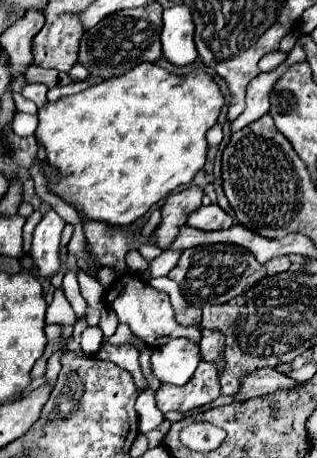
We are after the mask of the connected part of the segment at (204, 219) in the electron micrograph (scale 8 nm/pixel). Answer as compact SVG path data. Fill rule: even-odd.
M216 203L208 205L208 207L200 207L192 213L188 213L186 225L202 229L202 231L216 231L216 229L228 229L234 225L234 219Z

